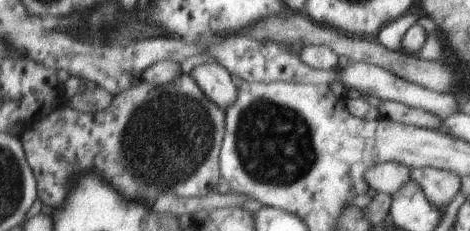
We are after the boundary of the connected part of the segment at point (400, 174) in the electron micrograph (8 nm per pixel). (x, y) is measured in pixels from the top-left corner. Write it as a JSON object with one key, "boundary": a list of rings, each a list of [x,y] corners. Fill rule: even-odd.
{"boundary":[[[379,162],[365,172],[365,182],[372,193],[393,194],[411,179],[411,168],[399,162]]]}

